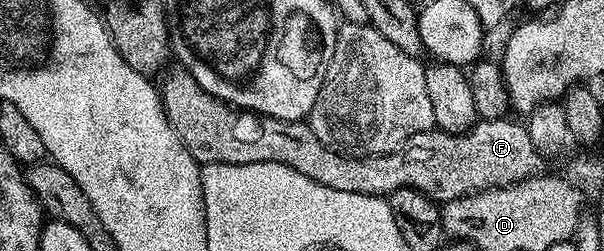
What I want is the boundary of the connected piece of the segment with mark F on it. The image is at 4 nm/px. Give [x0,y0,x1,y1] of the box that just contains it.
[159,69,543,205]

